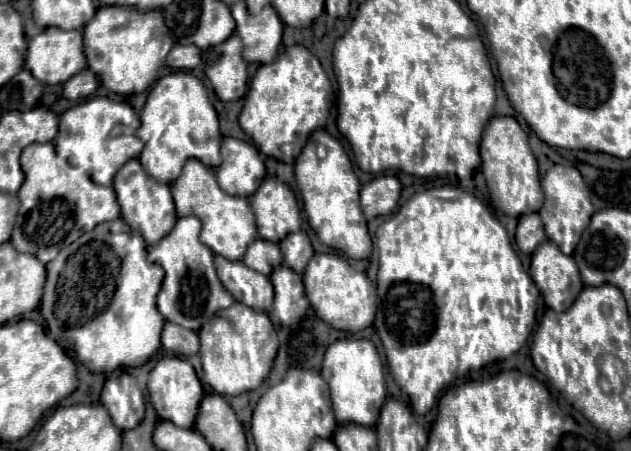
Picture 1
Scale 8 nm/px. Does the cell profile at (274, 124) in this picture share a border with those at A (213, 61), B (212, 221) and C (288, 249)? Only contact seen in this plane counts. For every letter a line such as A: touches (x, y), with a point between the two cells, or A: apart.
A: touches (247, 89)
B: apart
C: apart

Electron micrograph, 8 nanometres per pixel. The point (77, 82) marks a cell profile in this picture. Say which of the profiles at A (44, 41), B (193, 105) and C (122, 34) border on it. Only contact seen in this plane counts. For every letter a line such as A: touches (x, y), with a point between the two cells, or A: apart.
A: touches (75, 74)
B: apart
C: touches (94, 74)

